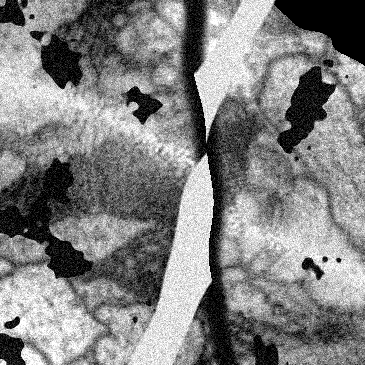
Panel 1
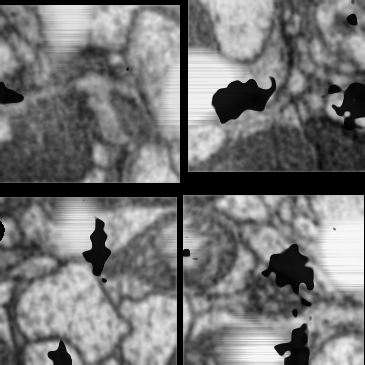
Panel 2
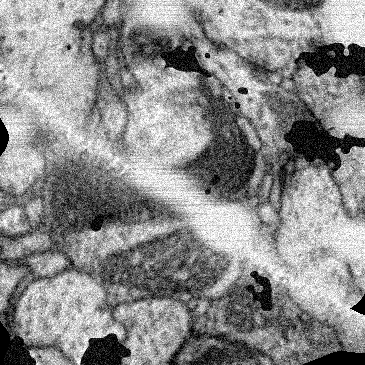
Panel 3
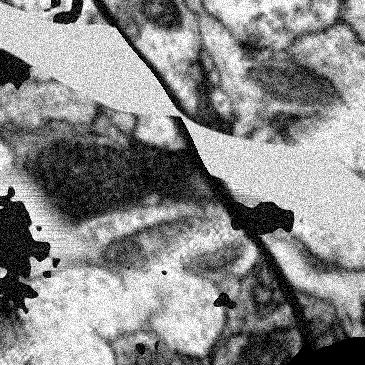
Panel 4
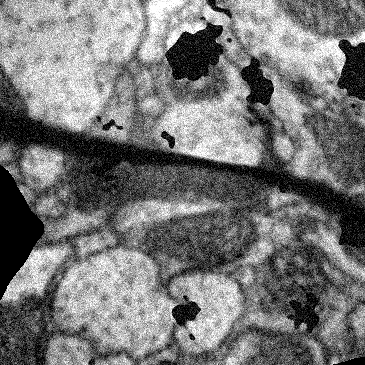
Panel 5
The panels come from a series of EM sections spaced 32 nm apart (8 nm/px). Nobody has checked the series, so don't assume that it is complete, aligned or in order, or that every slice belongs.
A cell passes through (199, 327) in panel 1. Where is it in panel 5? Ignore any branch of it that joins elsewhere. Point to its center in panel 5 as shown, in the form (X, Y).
(211, 306)

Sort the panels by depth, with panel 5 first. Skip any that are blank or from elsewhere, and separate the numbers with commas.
5, 4, 3, 2, 1

